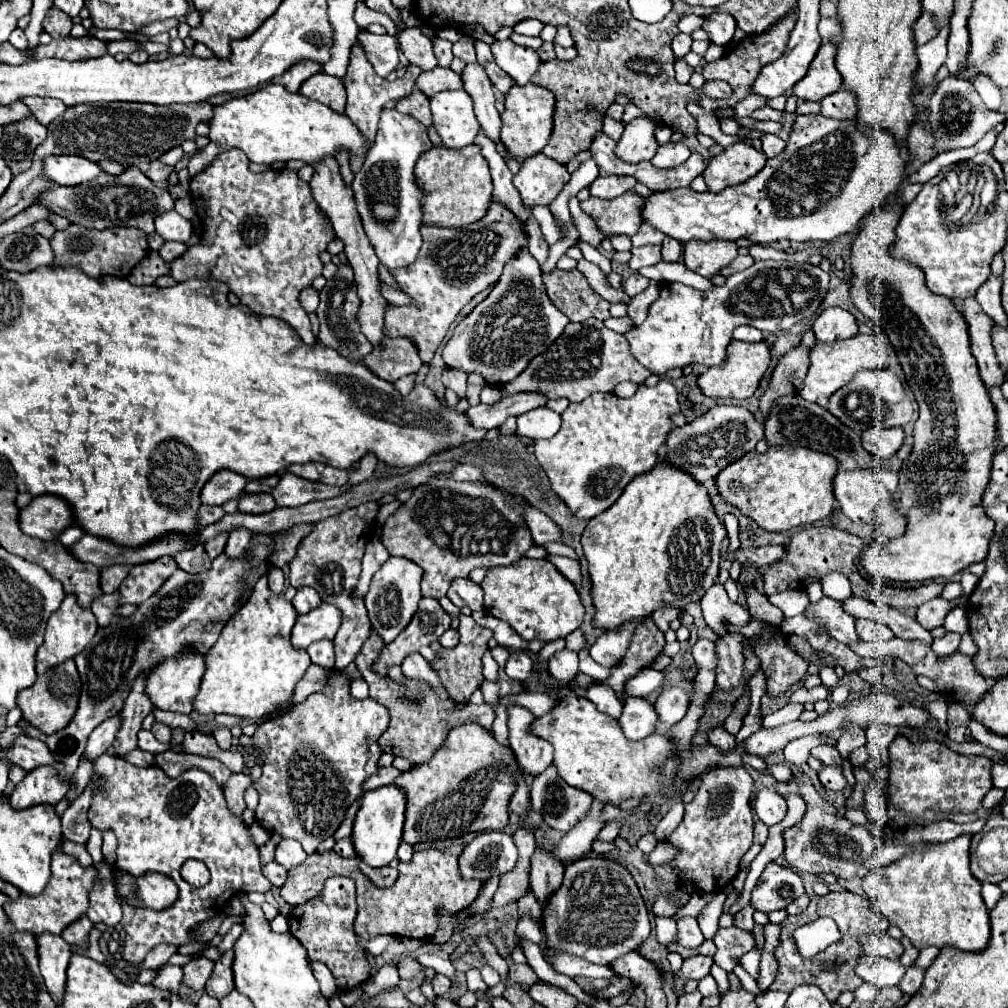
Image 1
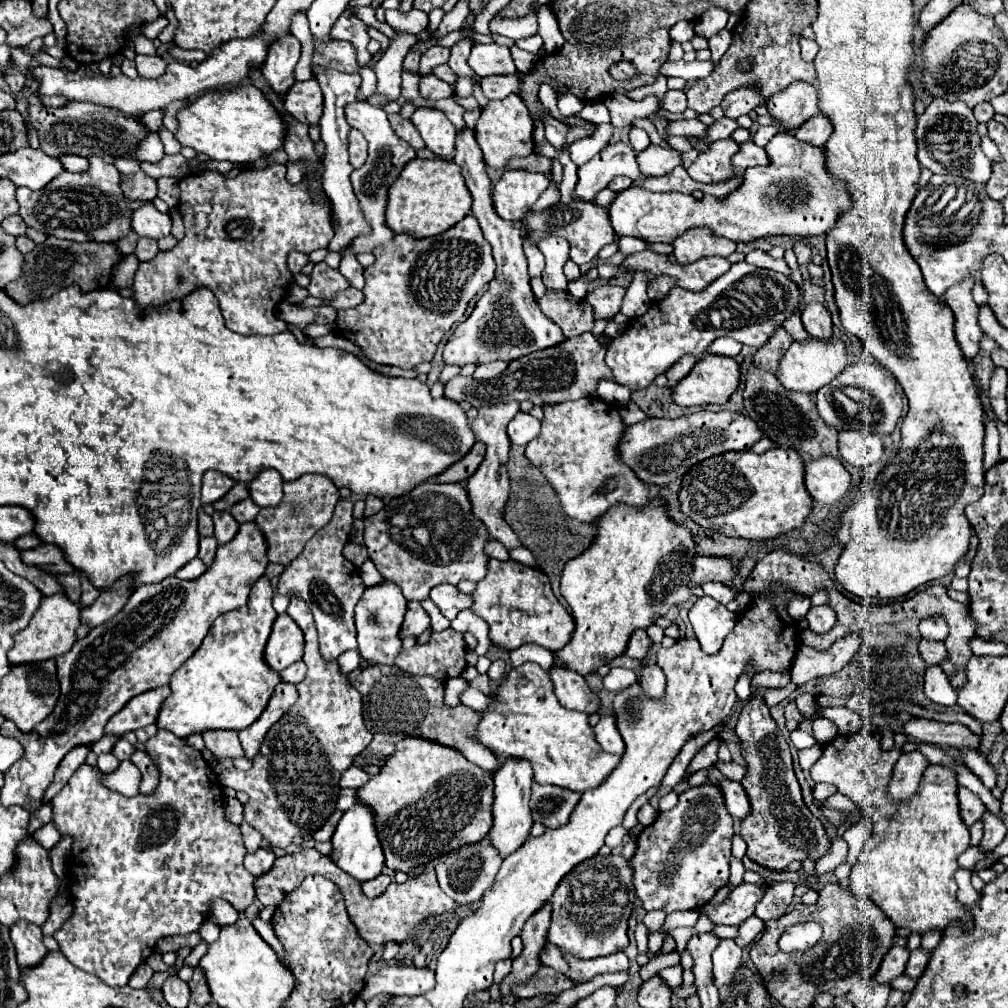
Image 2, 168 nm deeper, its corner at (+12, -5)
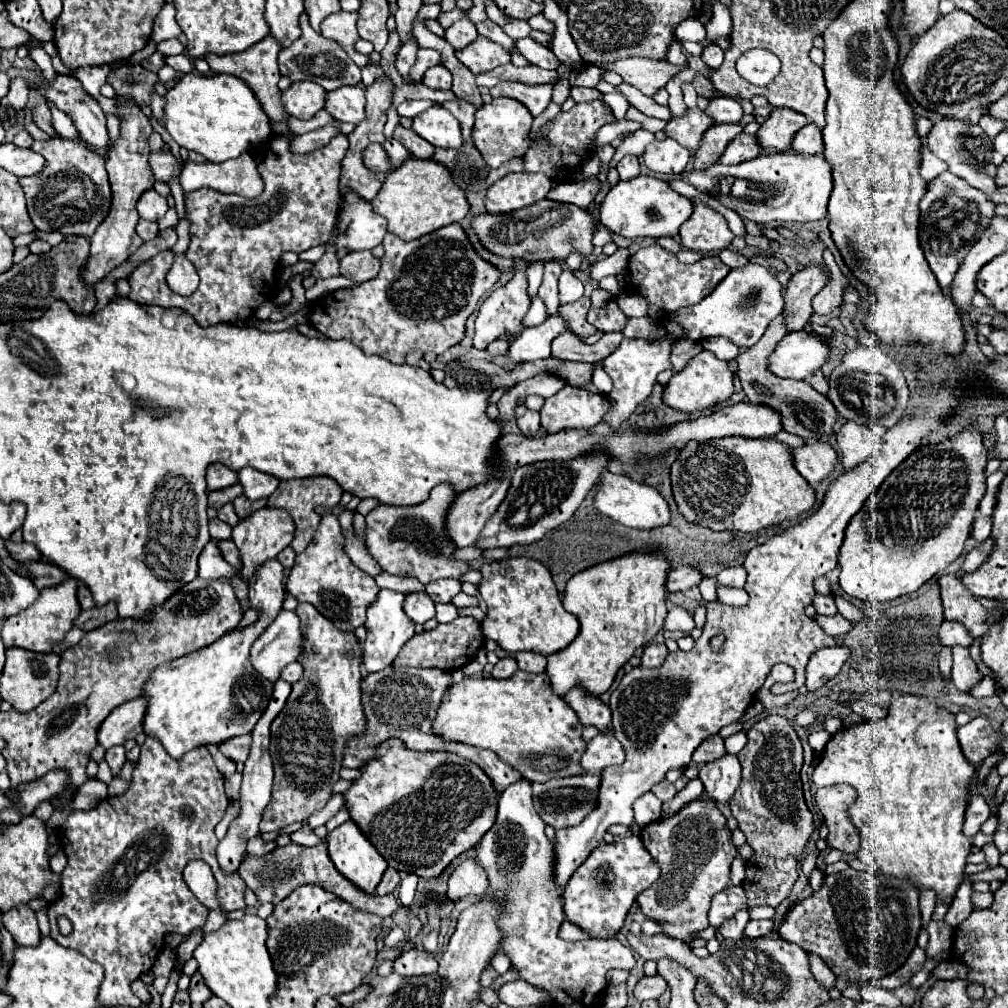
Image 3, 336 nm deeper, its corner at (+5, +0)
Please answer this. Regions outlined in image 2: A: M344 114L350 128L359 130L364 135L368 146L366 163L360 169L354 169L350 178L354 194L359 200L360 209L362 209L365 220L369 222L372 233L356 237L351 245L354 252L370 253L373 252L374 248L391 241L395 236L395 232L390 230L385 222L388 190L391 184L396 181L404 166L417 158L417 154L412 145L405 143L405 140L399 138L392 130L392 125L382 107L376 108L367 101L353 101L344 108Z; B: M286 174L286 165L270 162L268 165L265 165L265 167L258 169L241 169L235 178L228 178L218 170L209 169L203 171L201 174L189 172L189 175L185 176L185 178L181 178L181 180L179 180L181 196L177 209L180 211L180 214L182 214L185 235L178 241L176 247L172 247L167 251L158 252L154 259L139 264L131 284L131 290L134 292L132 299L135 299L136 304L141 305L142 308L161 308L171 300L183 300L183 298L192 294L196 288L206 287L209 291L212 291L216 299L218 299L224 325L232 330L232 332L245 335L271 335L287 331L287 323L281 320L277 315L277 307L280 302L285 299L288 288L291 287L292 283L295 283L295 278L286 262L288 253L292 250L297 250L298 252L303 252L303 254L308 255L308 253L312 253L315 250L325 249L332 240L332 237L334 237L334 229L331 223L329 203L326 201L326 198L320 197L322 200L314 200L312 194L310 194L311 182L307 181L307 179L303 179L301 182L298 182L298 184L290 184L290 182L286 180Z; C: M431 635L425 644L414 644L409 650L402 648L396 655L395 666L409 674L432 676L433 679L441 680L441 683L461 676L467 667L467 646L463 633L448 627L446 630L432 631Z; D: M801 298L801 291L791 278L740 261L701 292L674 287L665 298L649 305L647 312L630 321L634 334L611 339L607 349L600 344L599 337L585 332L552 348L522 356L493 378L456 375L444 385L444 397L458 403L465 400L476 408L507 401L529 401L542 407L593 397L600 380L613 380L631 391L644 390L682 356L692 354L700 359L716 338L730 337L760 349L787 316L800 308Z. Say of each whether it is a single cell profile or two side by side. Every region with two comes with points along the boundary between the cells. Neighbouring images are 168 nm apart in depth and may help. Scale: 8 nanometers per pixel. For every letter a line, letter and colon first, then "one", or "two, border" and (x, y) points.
A: one
B: one
C: one
D: two, border (606, 349), (604, 361), (614, 380)

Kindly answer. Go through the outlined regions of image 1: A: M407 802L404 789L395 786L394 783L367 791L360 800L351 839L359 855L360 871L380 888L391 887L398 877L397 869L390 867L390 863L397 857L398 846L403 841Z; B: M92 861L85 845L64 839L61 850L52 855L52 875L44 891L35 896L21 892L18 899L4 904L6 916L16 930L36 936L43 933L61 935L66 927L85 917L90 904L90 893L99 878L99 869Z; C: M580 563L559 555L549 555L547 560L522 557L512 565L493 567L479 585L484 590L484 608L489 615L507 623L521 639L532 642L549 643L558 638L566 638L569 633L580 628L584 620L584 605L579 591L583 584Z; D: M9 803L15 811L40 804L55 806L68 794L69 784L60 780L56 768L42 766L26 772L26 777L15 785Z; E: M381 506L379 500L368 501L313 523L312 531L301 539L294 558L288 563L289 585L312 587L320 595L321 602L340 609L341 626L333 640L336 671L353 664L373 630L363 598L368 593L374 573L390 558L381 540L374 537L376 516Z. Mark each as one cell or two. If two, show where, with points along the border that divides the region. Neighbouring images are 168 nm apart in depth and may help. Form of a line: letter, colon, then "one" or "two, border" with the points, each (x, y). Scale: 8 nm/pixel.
A: two, border (359, 861), (376, 867), (389, 865)
B: two, border (60, 850), (71, 854), (82, 865), (93, 864)
C: two, border (547, 560), (562, 573), (577, 588)
D: one
E: two, border (374, 537), (364, 547), (360, 562), (360, 576), (354, 589), (354, 593), (362, 598)

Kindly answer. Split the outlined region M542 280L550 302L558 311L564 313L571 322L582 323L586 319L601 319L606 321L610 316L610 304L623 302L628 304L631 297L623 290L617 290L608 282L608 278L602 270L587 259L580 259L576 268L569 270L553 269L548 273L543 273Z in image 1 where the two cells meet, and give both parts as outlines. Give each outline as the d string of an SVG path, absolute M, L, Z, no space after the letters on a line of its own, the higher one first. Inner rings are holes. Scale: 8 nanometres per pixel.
M580 259L576 264L577 270L580 270L581 274L585 275L585 279L588 279L588 284L592 287L592 290L596 291L598 296L603 299L607 299L609 304L615 302L623 302L628 304L631 297L626 295L623 290L617 290L612 287L608 282L608 278L602 273L602 270L587 259Z
M577 268L553 269L543 273L542 280L550 302L564 313L571 322L582 323L586 319L606 321L610 316L607 299L598 296L588 284L588 279Z

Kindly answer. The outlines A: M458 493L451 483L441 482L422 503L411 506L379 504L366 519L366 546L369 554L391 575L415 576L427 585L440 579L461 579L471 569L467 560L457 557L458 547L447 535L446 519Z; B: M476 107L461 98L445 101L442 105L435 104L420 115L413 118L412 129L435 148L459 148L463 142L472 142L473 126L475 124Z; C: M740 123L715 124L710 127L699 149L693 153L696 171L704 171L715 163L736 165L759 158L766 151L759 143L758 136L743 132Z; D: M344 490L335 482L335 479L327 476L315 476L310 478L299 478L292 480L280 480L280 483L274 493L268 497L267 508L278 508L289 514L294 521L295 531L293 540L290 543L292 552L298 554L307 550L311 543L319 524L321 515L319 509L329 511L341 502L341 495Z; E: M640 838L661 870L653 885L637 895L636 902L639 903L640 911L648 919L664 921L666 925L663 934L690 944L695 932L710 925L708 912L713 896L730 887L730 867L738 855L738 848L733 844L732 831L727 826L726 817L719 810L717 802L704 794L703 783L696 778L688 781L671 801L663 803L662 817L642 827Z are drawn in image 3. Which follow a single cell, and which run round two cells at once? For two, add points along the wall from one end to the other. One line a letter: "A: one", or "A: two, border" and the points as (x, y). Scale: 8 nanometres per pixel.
A: one
B: two, border (442, 105), (458, 122), (461, 138), (464, 141)
C: two, border (742, 132), (726, 147), (718, 161)
D: one
E: two, border (704, 795), (693, 798), (672, 814), (662, 816)

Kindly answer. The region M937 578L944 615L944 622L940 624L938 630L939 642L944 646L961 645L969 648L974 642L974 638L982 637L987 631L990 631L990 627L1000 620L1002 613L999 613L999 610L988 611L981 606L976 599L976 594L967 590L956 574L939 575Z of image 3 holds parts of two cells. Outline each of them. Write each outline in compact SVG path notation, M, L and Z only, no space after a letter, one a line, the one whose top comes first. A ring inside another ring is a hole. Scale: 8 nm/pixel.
M956 574L937 578L944 620L962 623L971 638L982 637L1002 617L999 610L992 612L981 606L976 594L967 590Z
M944 620L944 622L940 624L938 638L941 645L944 646L961 645L962 647L969 648L974 642L974 638L968 635L964 625L952 620Z

